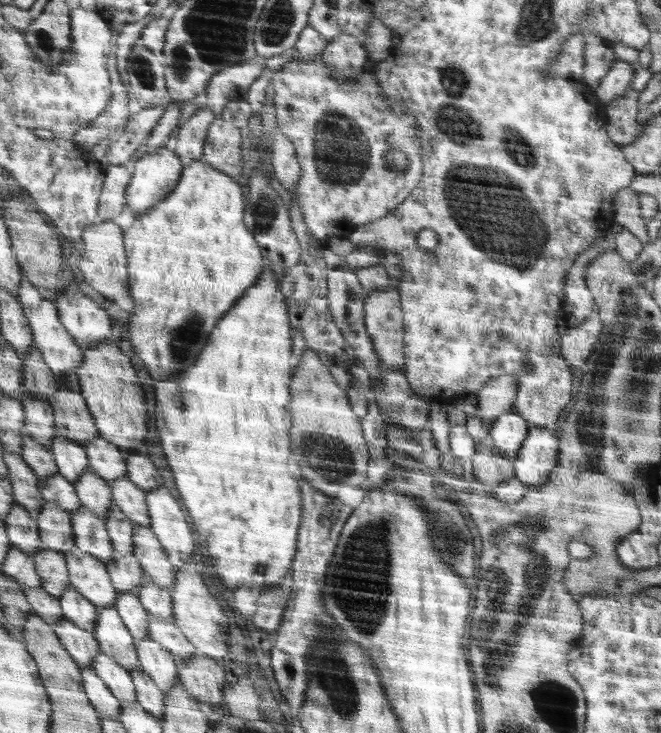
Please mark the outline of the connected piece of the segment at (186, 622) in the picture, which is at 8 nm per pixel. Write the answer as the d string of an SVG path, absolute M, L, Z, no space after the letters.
M197 566L176 569L178 569L177 579L172 590L176 623L198 651L220 662L228 652L228 644L226 644L228 621L220 607L220 601L206 589Z

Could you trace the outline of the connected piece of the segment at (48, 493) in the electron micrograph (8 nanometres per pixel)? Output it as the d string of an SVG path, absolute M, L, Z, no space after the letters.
M60 471L47 479L41 478L37 485L46 501L59 504L72 514L75 510L84 507L76 485Z

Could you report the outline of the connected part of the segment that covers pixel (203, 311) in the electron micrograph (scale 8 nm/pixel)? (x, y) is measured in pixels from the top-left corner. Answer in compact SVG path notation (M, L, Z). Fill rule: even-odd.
M199 159L187 161L178 188L150 212L136 217L134 225L125 233L131 296L135 302L130 333L136 355L144 361L154 382L169 380L193 367L216 324L263 274L264 258L243 218L242 186L221 169Z

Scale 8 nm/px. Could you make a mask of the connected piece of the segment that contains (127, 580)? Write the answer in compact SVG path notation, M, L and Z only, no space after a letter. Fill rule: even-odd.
M119 555L107 564L114 586L122 592L139 594L145 580L148 579L141 560L136 555Z

